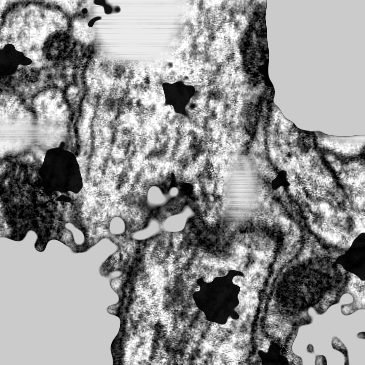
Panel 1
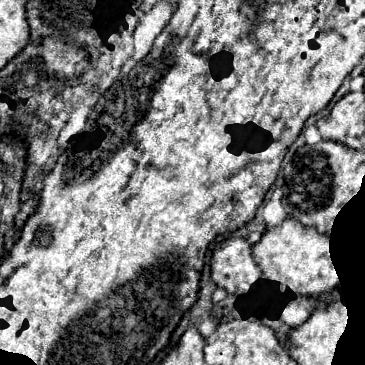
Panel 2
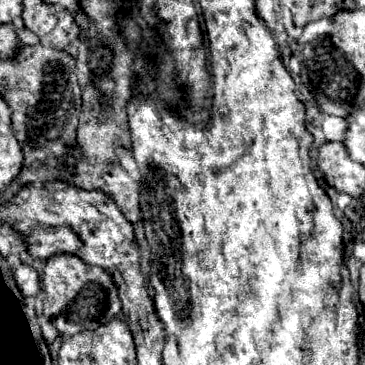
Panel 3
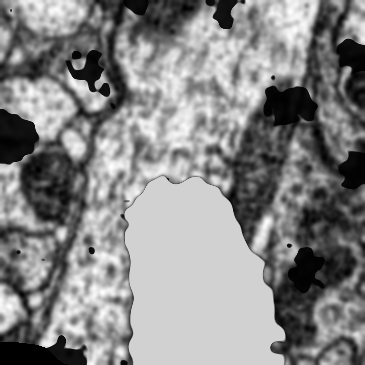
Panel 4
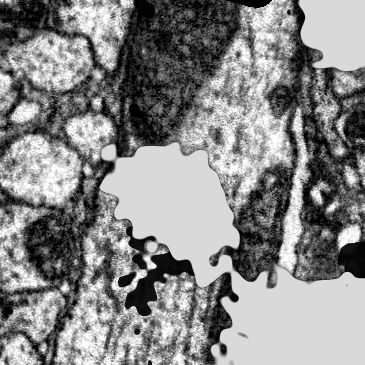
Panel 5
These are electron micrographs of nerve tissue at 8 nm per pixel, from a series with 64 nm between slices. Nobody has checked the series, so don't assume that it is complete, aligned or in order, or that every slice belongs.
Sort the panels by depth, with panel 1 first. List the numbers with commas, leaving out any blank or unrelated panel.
1, 3, 4, 2, 5

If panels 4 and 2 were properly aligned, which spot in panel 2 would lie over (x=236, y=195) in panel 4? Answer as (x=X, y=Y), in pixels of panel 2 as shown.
(x=136, y=115)

